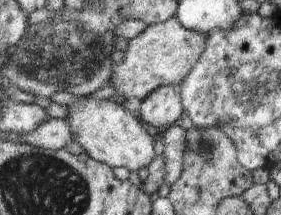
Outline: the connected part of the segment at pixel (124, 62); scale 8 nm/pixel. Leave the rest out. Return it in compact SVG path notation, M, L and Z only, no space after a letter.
M176 17L147 26L133 40L129 40L127 49L123 51L122 60L113 66L108 86L111 86L117 94L123 95L125 100L134 98L139 101L145 100L151 92L163 85L178 88L183 78L201 58L205 50L205 40L207 34L184 28Z

